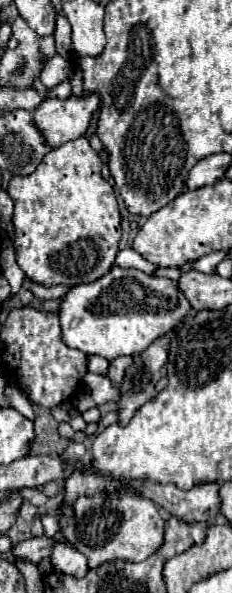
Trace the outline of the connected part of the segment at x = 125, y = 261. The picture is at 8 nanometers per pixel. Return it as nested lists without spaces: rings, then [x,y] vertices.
[[[126,247],[118,252],[113,266],[134,268],[146,274],[152,274],[156,270],[154,264],[146,261],[146,259],[130,247]]]

